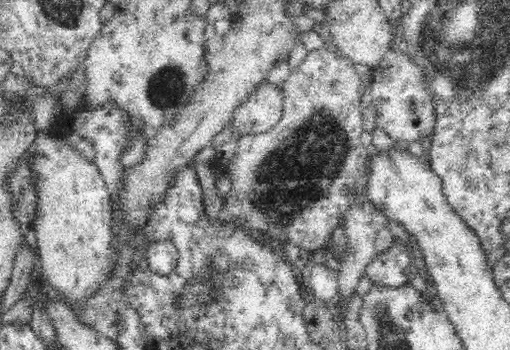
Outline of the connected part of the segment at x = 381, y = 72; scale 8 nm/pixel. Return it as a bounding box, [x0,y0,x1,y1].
[371,48,437,147]

